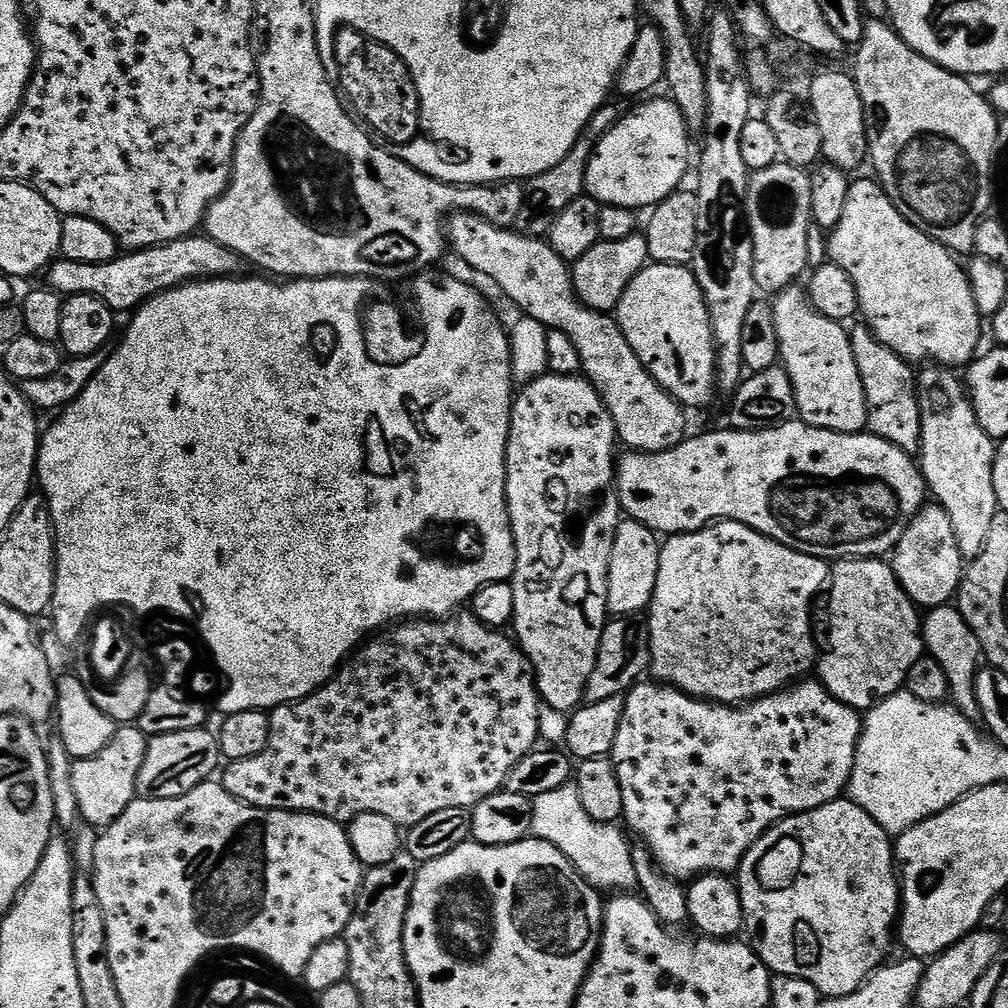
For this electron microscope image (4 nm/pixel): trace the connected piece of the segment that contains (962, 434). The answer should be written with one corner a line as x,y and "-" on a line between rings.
928,366
918,376
916,397
920,403
920,421
922,422
922,438
918,463
920,472
928,484
929,493
935,503
950,514
950,523
954,526
954,538
958,538
958,550
965,561
971,562
981,556
986,546
986,538
990,538
990,522
994,522
998,505
994,490
994,462
996,461
997,441
982,430
978,414
974,410
968,395
965,381
959,371
948,366

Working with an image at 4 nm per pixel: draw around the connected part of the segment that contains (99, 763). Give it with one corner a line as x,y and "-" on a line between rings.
135,726
117,727
114,738
110,738
110,746
102,750
102,754
94,754
94,758
82,758
72,761
72,773
74,774
74,795
78,798
80,807
80,819
85,825
97,830
103,830
111,826
130,806
132,800
137,799
136,783
138,774
142,770
142,762
146,762
146,750
148,749
149,737
144,735
142,729

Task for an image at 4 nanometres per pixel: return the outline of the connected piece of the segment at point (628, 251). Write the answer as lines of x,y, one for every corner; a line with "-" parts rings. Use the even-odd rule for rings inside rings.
637,234
621,240
601,240
571,265
572,281
586,307
593,308
595,312
611,313
618,306
622,294
626,294
626,286
630,286
630,282
634,282
634,278
649,263
647,235

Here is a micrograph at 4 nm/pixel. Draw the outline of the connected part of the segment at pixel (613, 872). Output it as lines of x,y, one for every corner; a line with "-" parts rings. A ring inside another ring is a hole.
574,786
550,790
550,794
535,797
532,805
534,818
531,835
562,850
562,854
570,858
572,865
593,888
604,894
628,894
636,888
638,874
634,874
630,840
619,832
616,824
594,822
594,818
586,814
582,798
578,798
578,790

